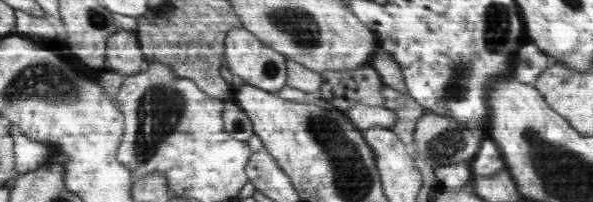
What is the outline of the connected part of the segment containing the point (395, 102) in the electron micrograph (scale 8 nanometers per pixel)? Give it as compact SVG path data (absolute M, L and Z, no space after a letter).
M389 86L382 88L382 96L384 97L383 107L397 115L396 125L387 128L394 131L405 145L413 142L415 130L426 109L409 94L395 91Z

